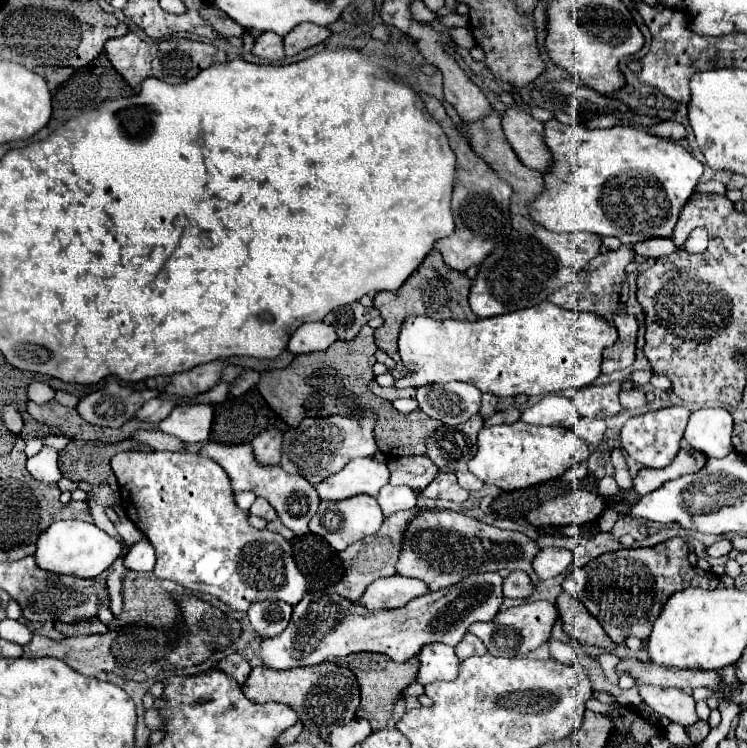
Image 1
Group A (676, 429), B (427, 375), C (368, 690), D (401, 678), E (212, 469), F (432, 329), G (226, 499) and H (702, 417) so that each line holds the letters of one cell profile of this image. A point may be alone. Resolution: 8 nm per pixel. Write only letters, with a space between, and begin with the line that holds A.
A
B F
C D
E G
H

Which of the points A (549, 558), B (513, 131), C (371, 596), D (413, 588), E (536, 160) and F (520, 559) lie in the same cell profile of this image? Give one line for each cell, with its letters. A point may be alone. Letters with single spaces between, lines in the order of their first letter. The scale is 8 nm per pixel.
A
B E
C D
F

